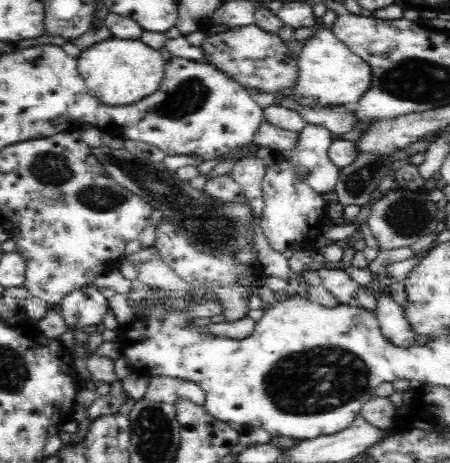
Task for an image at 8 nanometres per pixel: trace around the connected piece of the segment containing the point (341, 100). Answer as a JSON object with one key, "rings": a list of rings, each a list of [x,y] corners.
{"rings":[[[320,30],[312,38],[302,42],[298,59],[298,80],[294,86],[294,99],[307,107],[327,107],[358,103],[370,90],[372,67],[366,60],[354,54],[328,30]]]}

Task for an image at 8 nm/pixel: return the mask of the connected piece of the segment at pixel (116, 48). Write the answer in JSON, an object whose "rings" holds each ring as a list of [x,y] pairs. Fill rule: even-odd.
{"rings":[[[111,37],[89,46],[77,57],[76,69],[84,79],[88,92],[102,104],[125,105],[135,103],[154,92],[162,82],[164,58],[159,50],[138,40]]]}

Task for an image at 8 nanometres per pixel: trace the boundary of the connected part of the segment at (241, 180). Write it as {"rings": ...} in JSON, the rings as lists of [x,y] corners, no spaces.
{"rings":[[[253,156],[242,159],[232,168],[232,177],[242,187],[246,198],[251,201],[254,198],[262,197],[262,182],[266,176],[266,166],[258,157]]]}

